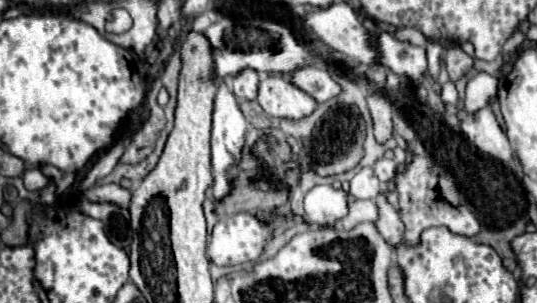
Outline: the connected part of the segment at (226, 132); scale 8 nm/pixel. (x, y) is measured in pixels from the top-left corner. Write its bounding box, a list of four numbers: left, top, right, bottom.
[211,82,247,200]

